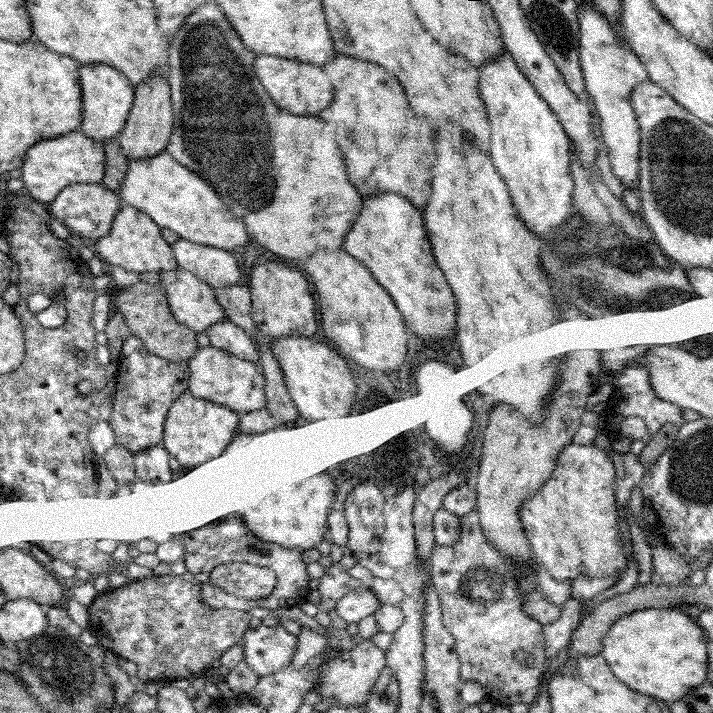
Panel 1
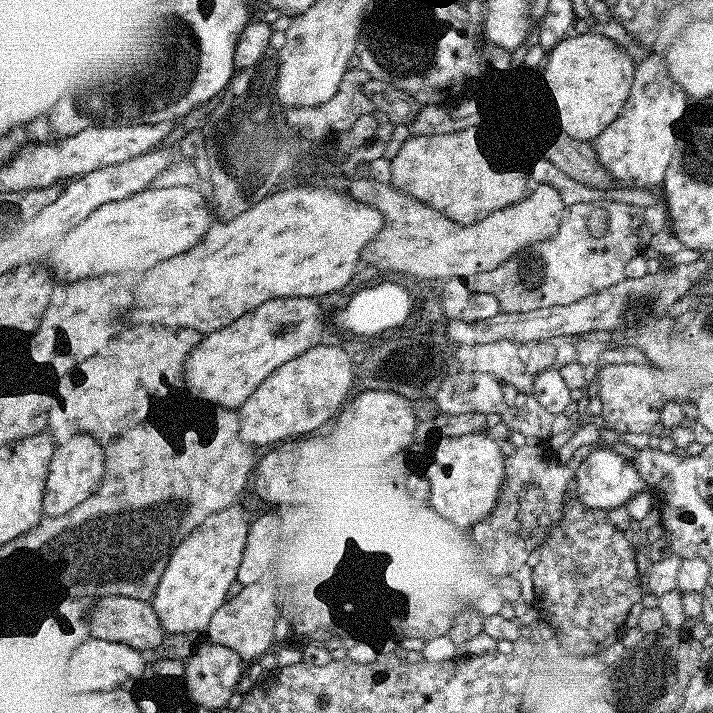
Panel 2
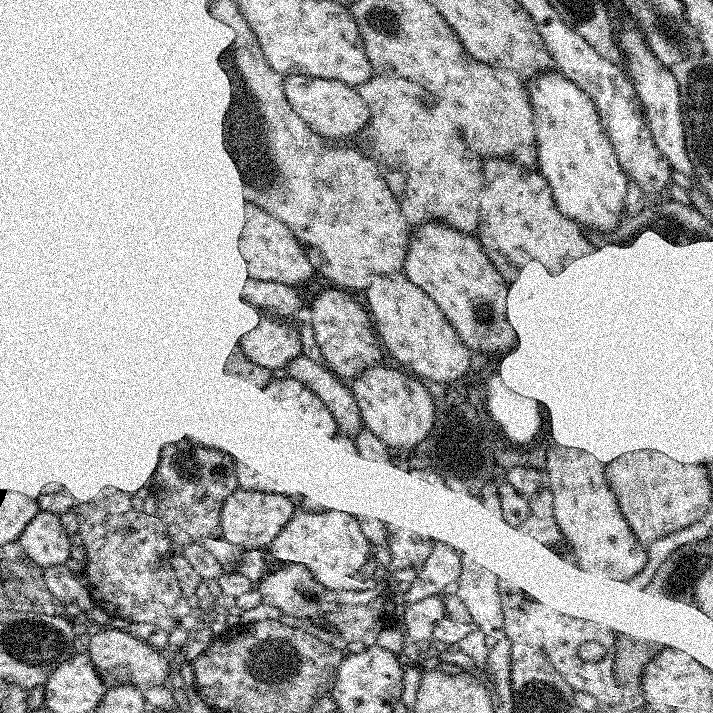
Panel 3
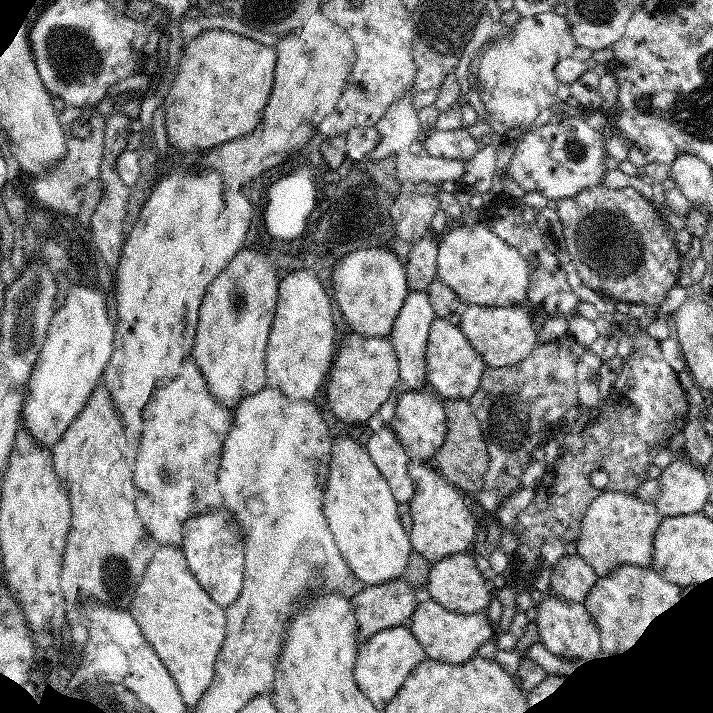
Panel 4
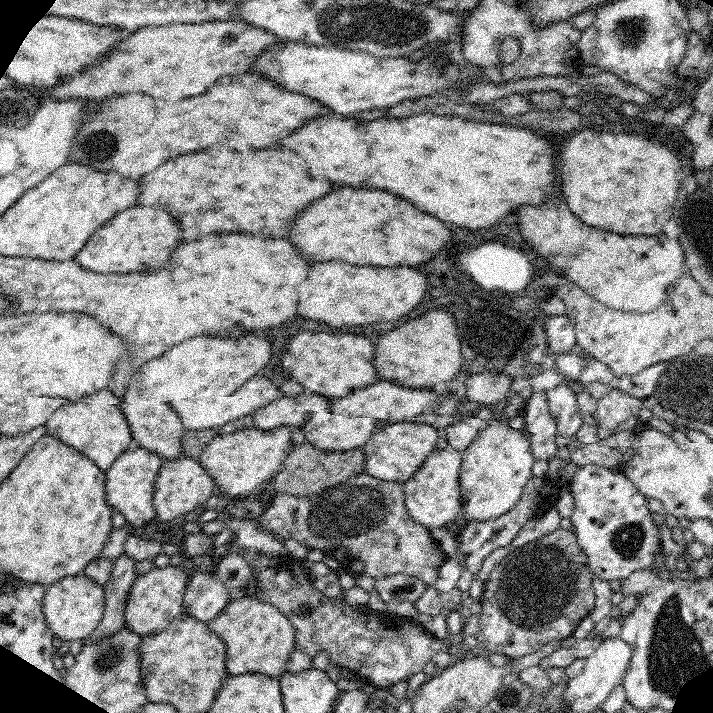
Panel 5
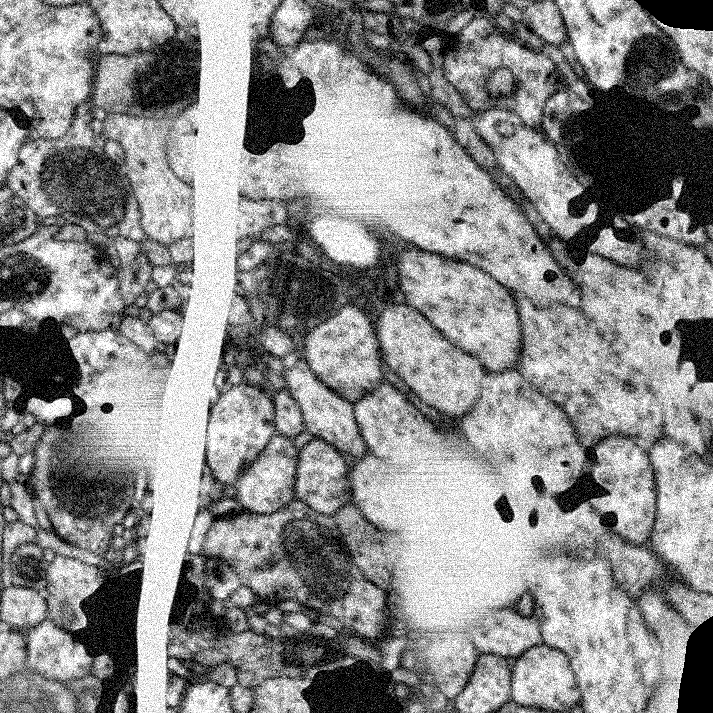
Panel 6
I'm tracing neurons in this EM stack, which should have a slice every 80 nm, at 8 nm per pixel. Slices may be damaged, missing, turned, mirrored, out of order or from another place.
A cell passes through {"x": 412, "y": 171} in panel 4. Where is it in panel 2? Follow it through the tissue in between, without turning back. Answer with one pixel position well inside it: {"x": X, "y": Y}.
{"x": 500, "y": 357}

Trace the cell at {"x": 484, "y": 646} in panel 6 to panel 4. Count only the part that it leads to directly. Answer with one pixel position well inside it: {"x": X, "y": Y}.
{"x": 394, "y": 602}

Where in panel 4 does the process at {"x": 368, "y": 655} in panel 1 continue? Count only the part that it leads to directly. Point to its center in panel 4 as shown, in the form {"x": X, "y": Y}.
{"x": 516, "y": 80}

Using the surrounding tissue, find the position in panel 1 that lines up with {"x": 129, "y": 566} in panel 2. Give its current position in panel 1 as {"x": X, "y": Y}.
{"x": 202, "y": 138}

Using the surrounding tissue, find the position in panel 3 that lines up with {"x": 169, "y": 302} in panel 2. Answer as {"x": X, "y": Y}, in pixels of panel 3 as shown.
{"x": 501, "y": 186}

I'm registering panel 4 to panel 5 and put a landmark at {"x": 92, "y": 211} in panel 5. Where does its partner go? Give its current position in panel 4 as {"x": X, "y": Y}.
{"x": 180, "y": 584}

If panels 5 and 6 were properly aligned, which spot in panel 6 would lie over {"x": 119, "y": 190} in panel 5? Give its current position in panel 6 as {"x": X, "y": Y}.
{"x": 674, "y": 465}

